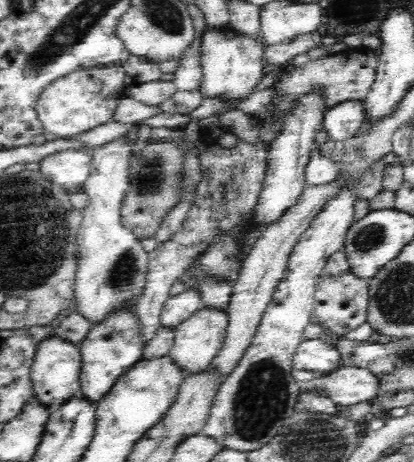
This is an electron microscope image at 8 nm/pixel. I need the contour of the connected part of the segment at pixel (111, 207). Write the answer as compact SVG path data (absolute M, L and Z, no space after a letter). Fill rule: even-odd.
M125 142L109 143L101 147L92 156L92 170L90 177L85 181L84 192L88 195L88 205L83 212L84 219L78 232L78 270L76 273L76 285L73 294L73 310L81 318L85 319L89 326L94 329L107 323L113 315L120 315L125 311L133 314L138 300L144 295L149 277L149 253L141 245L141 239L122 224L120 208L123 198L129 188L127 180L127 162L130 148Z

